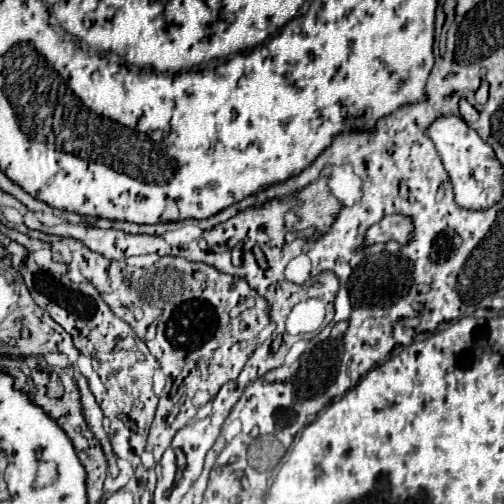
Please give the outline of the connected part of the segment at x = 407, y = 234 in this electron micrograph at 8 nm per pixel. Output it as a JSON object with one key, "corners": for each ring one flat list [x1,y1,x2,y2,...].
{"corners":[[390,214,368,228,364,246,374,246,376,242,388,242,388,240,396,240,400,246,406,246,412,242,412,230,414,224,410,216]]}

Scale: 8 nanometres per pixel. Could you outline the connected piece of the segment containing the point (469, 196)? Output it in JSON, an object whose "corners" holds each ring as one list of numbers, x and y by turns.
{"corners":[[440,114,428,126,426,134,428,134,428,138,432,138,432,142,444,162,444,168,452,180,452,186,454,186,456,202,462,208,470,208,470,210,490,208,492,204,496,204,500,200,500,196,502,196,500,162,496,160,492,148,488,148,488,144,484,144,484,140,472,128,468,128,468,124,460,116]]}

